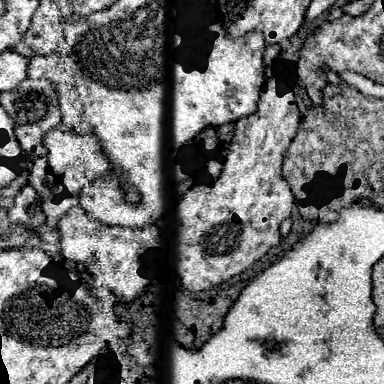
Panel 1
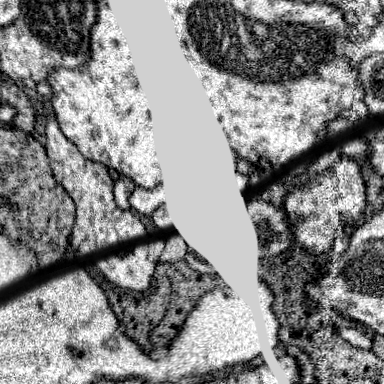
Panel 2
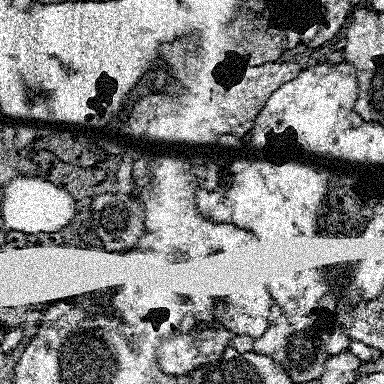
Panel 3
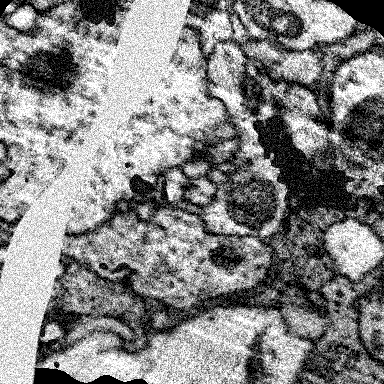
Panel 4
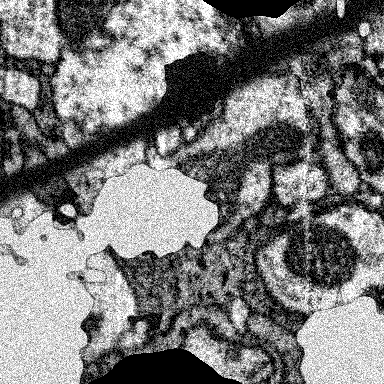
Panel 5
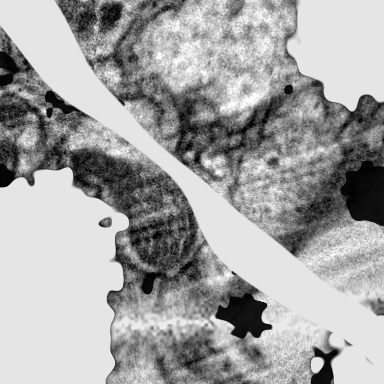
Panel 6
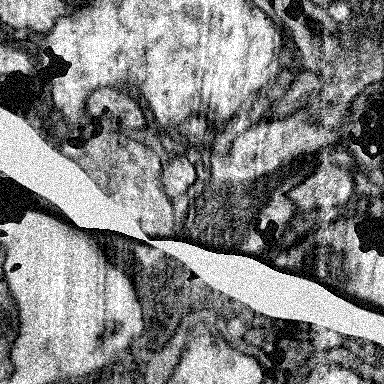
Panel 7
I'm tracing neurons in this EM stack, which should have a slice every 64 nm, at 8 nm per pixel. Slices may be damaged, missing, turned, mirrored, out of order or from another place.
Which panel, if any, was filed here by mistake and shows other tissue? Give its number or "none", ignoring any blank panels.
none

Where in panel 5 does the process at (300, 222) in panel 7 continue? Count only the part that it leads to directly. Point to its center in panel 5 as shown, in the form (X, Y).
(274, 216)

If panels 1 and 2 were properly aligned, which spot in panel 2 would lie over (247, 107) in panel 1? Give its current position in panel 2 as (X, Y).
(89, 148)

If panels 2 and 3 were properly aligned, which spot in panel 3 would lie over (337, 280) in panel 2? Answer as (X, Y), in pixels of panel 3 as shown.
(73, 326)

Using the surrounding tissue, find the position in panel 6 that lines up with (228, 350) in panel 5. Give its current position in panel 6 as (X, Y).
(117, 375)

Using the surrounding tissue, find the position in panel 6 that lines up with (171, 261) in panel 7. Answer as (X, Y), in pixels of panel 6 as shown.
(198, 280)

